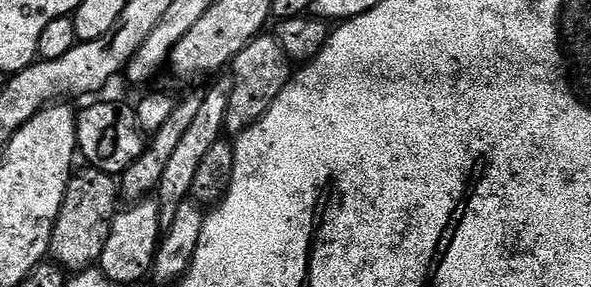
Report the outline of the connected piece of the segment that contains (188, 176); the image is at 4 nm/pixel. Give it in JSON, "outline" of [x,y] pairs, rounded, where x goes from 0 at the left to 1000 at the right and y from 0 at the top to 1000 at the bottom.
{"outline":[[[386,261],[371,265],[367,282],[340,341],[340,366],[335,397],[325,415],[323,439],[318,443],[303,509],[291,526],[291,544],[284,554],[284,571],[277,582],[271,638],[264,662],[264,697],[271,735],[271,784],[276,808],[284,791],[291,791],[293,767],[298,763],[299,725],[308,704],[320,697],[325,634],[332,624],[333,585],[338,582],[340,557],[360,498],[374,488],[376,460],[381,453],[382,401],[386,380],[386,345],[391,341],[391,303],[394,272]]]}

